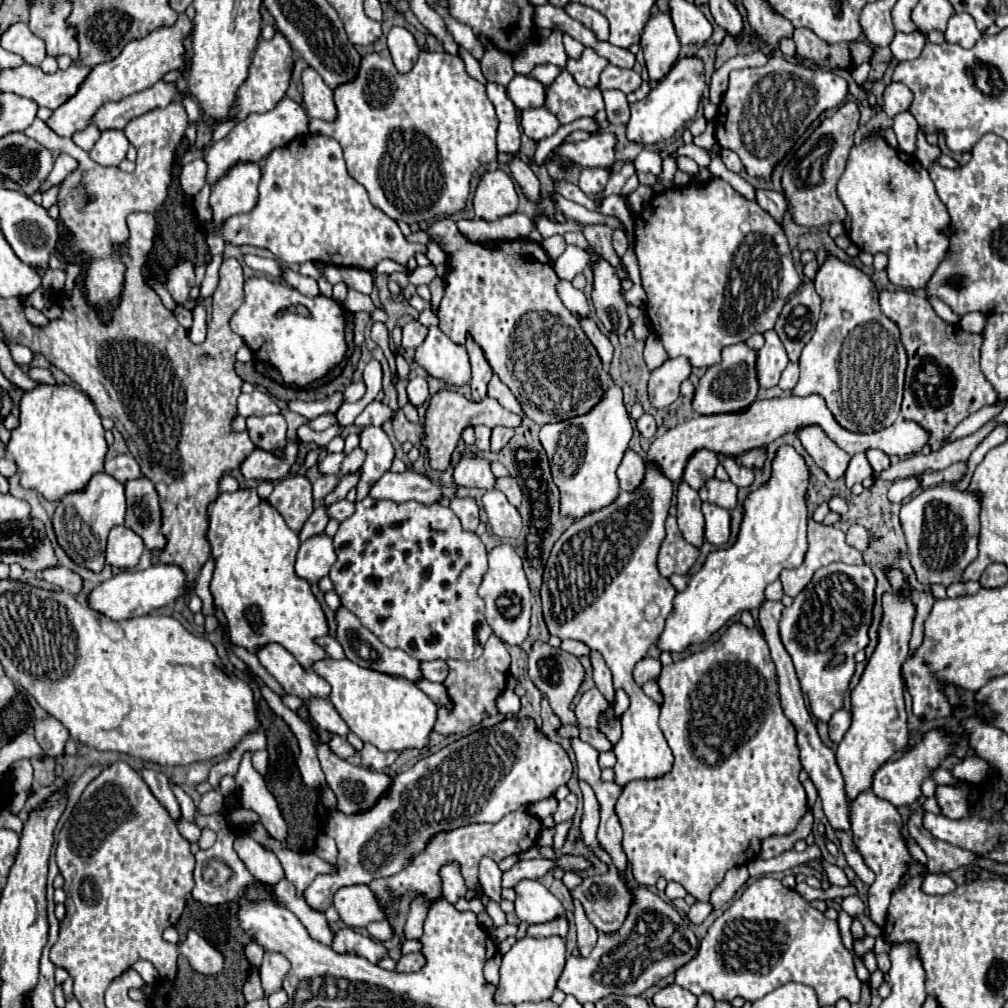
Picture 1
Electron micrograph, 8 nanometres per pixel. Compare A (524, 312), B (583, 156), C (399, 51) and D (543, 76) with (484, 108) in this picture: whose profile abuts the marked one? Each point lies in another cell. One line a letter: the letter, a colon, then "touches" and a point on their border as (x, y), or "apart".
A: touches (439, 218)
B: apart
C: touches (396, 68)
D: apart

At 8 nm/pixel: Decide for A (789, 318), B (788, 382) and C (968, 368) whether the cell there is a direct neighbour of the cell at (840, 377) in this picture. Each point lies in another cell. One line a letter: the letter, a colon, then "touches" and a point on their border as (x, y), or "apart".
A: touches (816, 321)
B: touches (798, 377)
C: touches (901, 345)

